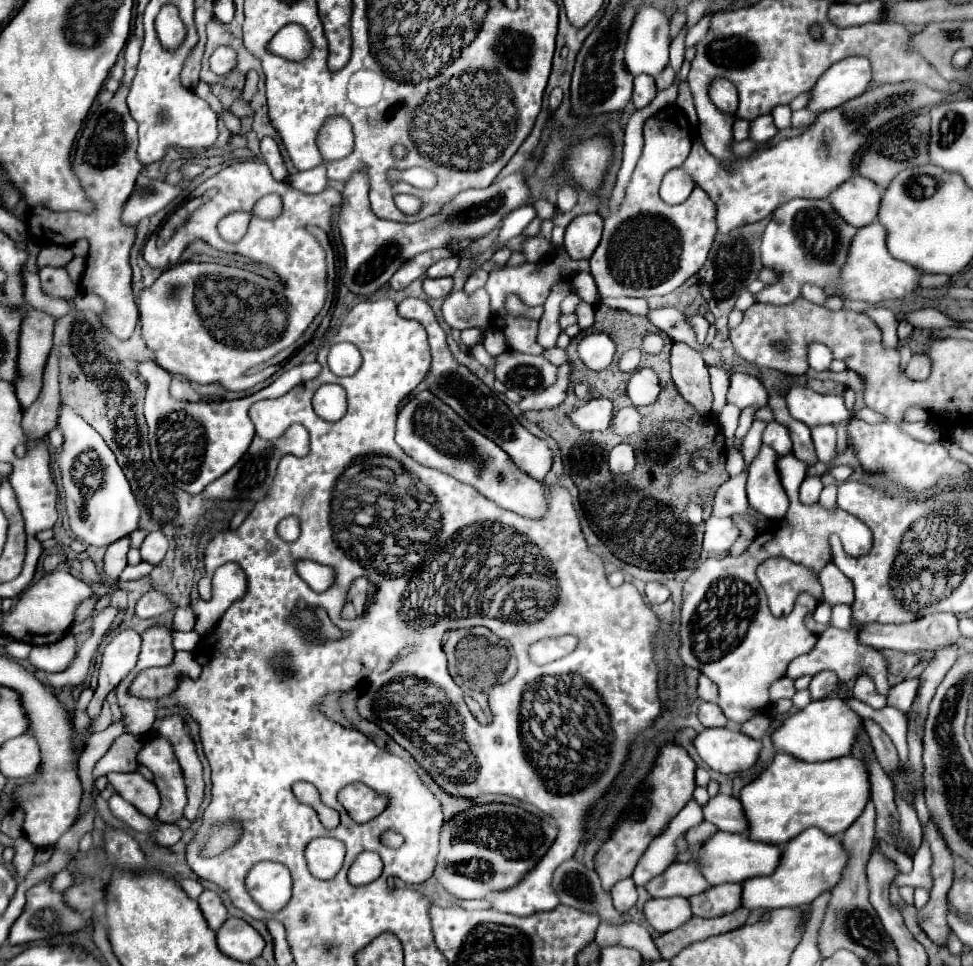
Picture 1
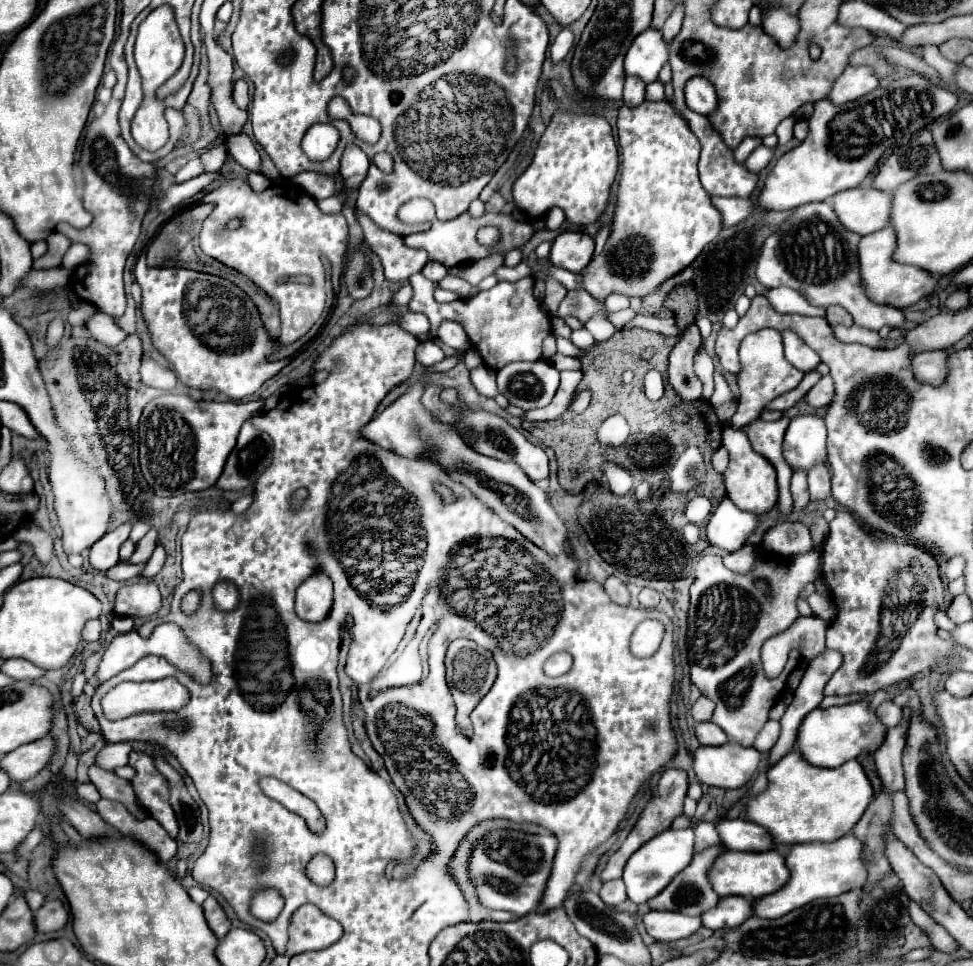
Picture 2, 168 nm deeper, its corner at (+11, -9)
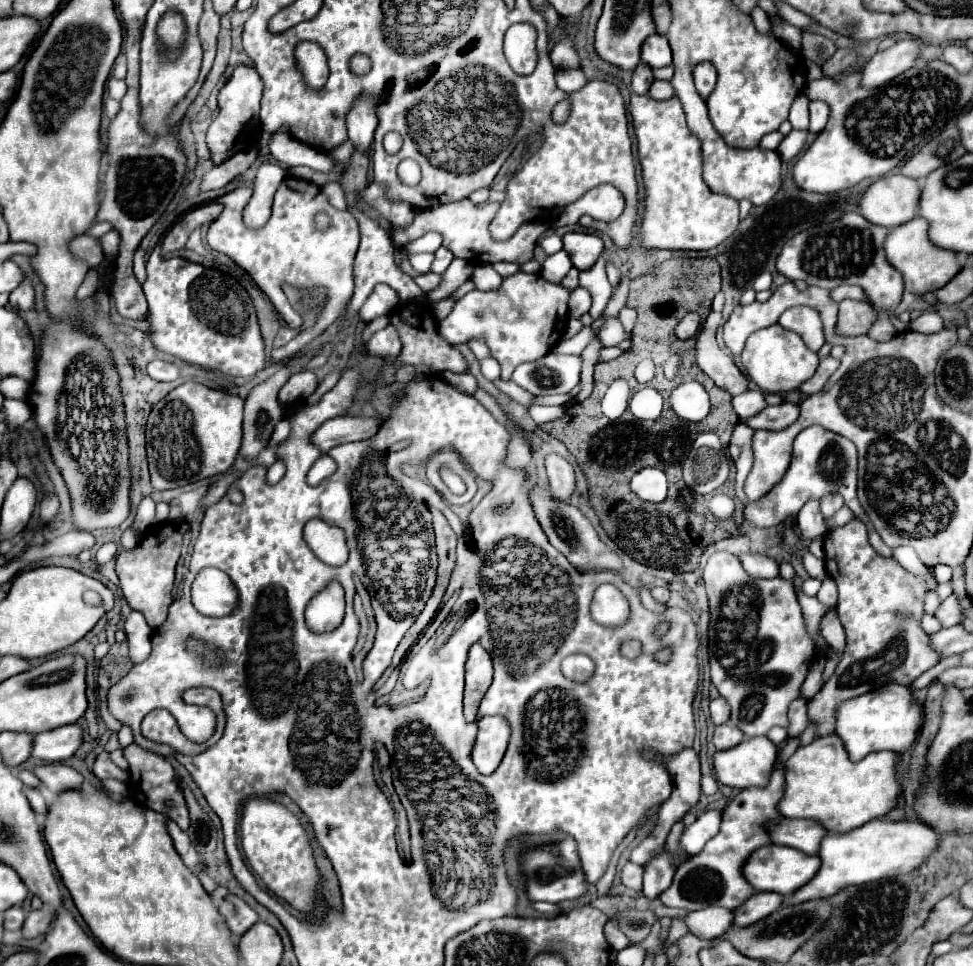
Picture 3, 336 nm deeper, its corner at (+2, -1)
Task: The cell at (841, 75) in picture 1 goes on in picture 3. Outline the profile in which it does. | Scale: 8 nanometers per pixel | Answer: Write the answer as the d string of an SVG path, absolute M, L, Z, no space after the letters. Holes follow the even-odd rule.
M900 40L892 48L884 52L876 52L870 62L864 64L862 80L860 84L866 88L876 88L886 84L888 80L900 76L906 72L910 66L914 66L916 56L918 56L918 42L914 40Z

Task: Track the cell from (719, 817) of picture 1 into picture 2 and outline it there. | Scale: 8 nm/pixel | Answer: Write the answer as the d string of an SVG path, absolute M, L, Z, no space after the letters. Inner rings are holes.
M735 818L735 820L721 820L717 824L717 832L721 842L729 850L747 850L747 852L765 852L765 850L777 850L777 844L773 838L769 838L767 830L761 828L755 822L749 822L747 818Z

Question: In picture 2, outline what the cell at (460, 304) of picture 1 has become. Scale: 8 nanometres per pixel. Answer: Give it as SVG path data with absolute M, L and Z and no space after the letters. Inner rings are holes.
M443 322L441 328L439 328L439 338L441 338L447 346L451 346L453 350L465 352L465 350L471 348L471 342L469 342L465 330L463 330L459 324L455 324L455 322Z

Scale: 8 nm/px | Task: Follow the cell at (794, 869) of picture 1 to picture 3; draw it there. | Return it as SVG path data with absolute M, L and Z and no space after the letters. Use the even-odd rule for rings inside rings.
M878 818L846 834L826 834L818 850L818 858L822 862L818 874L810 882L800 886L794 894L786 896L784 904L802 904L812 898L834 896L842 888L852 884L866 884L894 874L906 874L918 868L928 858L928 854L936 850L936 844L938 844L938 836L934 830L930 830L922 822L910 822L910 820L890 822Z

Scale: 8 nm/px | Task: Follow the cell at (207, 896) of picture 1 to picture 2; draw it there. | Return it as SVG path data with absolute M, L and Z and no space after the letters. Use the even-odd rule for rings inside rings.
M209 896L209 898L203 902L203 910L205 910L207 924L209 924L209 928L215 932L215 936L217 936L219 940L225 938L225 934L231 930L231 922L229 922L229 918L225 916L221 904L219 904L213 896Z

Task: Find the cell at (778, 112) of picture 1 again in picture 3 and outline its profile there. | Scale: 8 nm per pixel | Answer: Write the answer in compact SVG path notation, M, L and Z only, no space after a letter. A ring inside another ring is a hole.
M800 94L794 100L794 106L790 108L790 124L796 130L808 130L808 104L810 100L806 98L806 94Z

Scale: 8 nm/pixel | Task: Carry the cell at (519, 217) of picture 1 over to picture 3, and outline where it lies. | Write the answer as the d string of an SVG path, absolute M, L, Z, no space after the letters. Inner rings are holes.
M426 274L426 276L416 276L416 284L428 294L428 292L432 292L434 288L438 288L440 286L440 282L442 282L442 278L438 276L438 274Z

